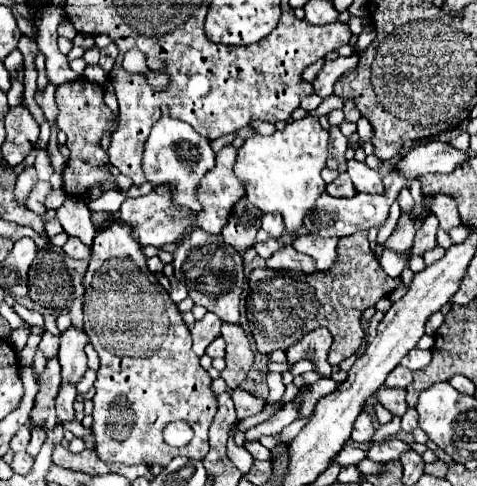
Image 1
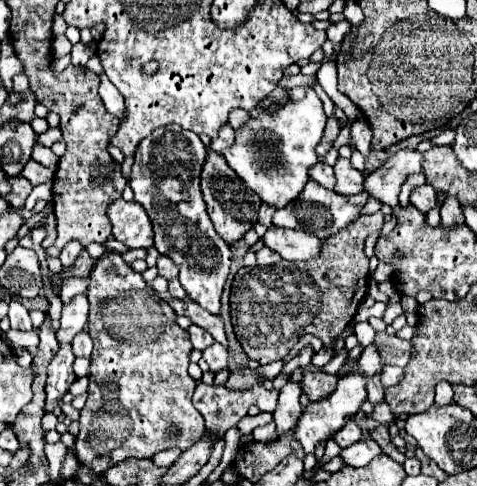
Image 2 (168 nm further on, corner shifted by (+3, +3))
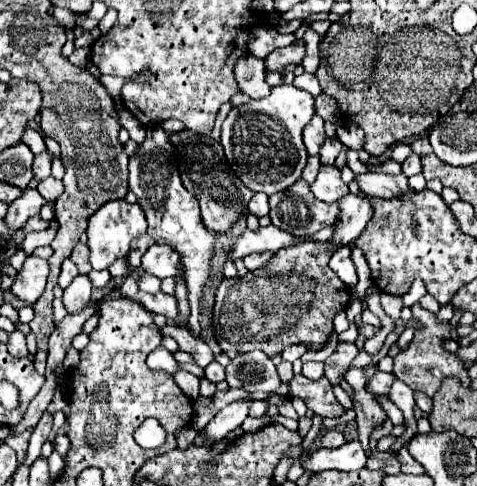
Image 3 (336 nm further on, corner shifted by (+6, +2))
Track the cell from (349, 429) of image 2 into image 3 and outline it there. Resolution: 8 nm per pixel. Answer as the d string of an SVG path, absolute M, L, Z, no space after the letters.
M329 430L329 432L323 434L321 444L323 444L325 448L339 448L339 446L345 444L345 436L343 436L341 432L337 432L337 430Z

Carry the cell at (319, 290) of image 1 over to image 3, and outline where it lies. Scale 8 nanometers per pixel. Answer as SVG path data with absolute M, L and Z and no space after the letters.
M299 240L295 246L289 246L289 250L281 250L281 254L275 254L273 260L253 272L247 272L245 276L237 278L225 278L215 296L215 336L219 340L221 350L235 358L243 352L251 350L263 350L269 358L283 352L289 344L311 344L315 350L319 350L329 334L333 332L333 318L343 312L351 302L351 288L329 268L329 258L335 250L331 250L329 240L317 242L317 240Z

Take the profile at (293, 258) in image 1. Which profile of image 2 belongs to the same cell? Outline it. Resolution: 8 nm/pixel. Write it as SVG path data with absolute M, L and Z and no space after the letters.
M262 247L262 249L256 253L256 265L258 265L258 267L270 267L270 265L276 265L276 263L280 263L280 261L282 261L280 255L274 253L274 251L270 251L270 249L266 249L266 247Z

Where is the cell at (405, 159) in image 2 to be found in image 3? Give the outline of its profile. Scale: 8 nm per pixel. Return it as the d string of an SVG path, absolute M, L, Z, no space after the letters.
M359 190L359 194L349 192L345 198L341 198L339 206L341 206L339 228L333 234L333 242L345 246L363 232L365 224L373 216L373 204L371 204L371 196Z

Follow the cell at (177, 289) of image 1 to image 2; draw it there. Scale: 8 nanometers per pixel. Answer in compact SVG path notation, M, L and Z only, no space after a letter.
M164 255L158 257L156 267L158 267L158 275L162 275L162 277L168 279L168 281L174 279L174 277L178 277L178 269L176 269L176 265L172 263L172 259L168 259L168 257L164 257Z

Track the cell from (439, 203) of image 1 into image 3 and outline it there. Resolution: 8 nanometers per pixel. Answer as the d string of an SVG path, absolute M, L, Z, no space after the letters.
M357 174L361 190L365 190L369 196L379 198L403 198L407 194L415 194L415 190L409 186L409 178L405 174Z

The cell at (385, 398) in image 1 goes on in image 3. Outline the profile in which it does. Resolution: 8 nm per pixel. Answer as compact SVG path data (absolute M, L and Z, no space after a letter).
M339 344L337 350L325 360L325 376L335 386L341 386L345 374L351 370L353 360L359 356L359 348L355 344Z

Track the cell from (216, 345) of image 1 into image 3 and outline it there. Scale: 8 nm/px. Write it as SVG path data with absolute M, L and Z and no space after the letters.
M211 362L207 368L205 368L205 378L209 378L211 382L221 382L225 380L225 368L219 364L219 362Z

